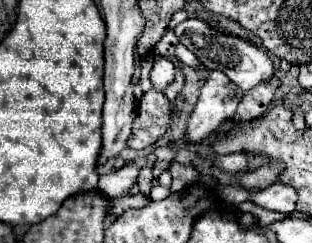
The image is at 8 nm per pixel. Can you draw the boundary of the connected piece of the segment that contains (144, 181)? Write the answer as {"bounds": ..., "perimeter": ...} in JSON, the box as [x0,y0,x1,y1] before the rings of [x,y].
{"bounds":[138,154,154,196],"perimeter":[[[148,154],[148,162],[138,176],[138,188],[140,188],[140,194],[144,196],[150,196],[150,190],[152,190],[152,168],[154,168],[154,154]]]}

